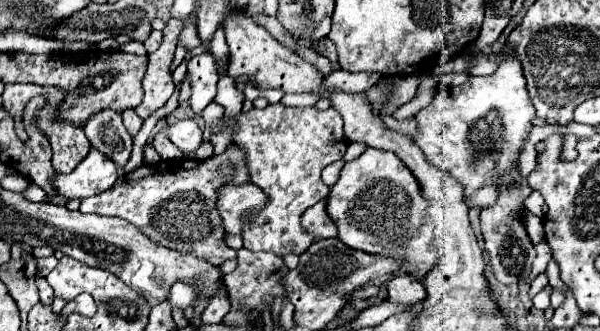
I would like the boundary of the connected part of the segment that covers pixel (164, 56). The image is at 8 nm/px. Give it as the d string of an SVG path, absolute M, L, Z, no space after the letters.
M170 18L162 30L164 40L160 48L148 56L148 68L146 68L146 76L142 82L144 98L142 98L142 104L135 109L142 118L148 118L154 110L162 108L174 92L170 64L174 60L176 38L180 34L180 28L182 28L182 22L176 18Z

